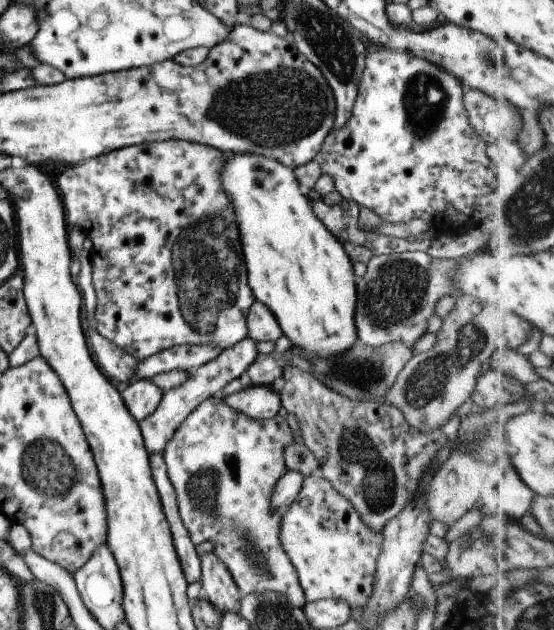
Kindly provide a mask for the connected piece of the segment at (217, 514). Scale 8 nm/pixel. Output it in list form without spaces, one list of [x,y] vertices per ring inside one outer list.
[[[214,396],[203,401],[186,419],[184,423],[176,429],[176,433],[172,436],[172,439],[166,443],[164,447],[164,461],[167,467],[168,477],[173,485],[173,490],[176,494],[176,499],[178,502],[178,511],[180,514],[180,519],[190,535],[190,539],[195,545],[200,543],[211,542],[214,547],[212,553],[216,555],[216,559],[220,559],[220,563],[224,563],[224,567],[228,568],[234,583],[239,587],[242,595],[262,595],[262,594],[275,594],[280,595],[282,599],[286,599],[292,607],[303,607],[306,602],[304,591],[300,585],[298,579],[298,573],[296,573],[296,568],[292,565],[288,555],[284,553],[282,543],[280,543],[280,521],[282,521],[282,515],[272,511],[272,491],[276,489],[276,483],[282,475],[284,475],[288,469],[284,463],[284,449],[286,446],[294,441],[294,435],[291,432],[288,422],[285,418],[272,417],[272,419],[256,420],[248,419],[248,416],[240,411],[234,411],[224,399],[216,399]]]

